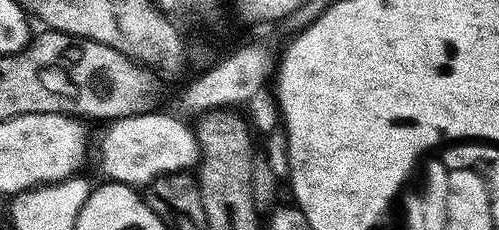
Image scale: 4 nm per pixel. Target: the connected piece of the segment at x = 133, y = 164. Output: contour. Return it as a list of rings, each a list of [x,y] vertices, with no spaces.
[[[152,110],[141,116],[108,123],[107,133],[99,144],[99,172],[103,175],[102,179],[143,190],[164,176],[178,176],[198,169],[201,159],[199,140],[192,125],[186,119],[175,116],[165,116],[158,110]]]

